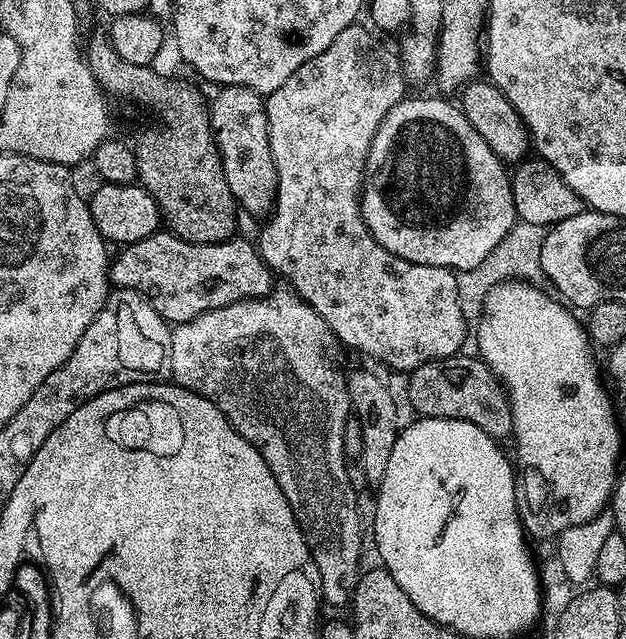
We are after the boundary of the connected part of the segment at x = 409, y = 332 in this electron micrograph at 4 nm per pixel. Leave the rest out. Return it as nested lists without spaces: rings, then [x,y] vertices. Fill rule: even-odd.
[[[356,25],[345,29],[342,33],[337,33],[333,45],[325,49],[325,53],[317,53],[313,61],[305,61],[281,89],[277,89],[271,95],[266,96],[265,110],[267,112],[267,129],[269,131],[269,149],[273,151],[273,165],[277,171],[277,185],[275,189],[275,202],[266,216],[263,228],[259,231],[257,238],[257,250],[264,263],[271,268],[276,276],[288,279],[290,290],[295,291],[301,296],[307,304],[312,307],[317,314],[323,318],[327,325],[328,332],[335,335],[347,347],[356,347],[363,355],[368,355],[371,359],[376,359],[379,363],[384,363],[395,373],[410,373],[416,371],[421,365],[429,361],[444,359],[450,355],[460,354],[464,350],[463,342],[469,339],[469,320],[463,316],[461,301],[457,297],[456,272],[450,267],[434,267],[433,265],[417,265],[413,261],[405,261],[389,249],[385,249],[375,240],[373,233],[363,220],[363,214],[359,208],[359,196],[363,193],[363,180],[367,169],[367,154],[369,145],[381,125],[385,121],[385,113],[393,109],[408,94],[408,80],[403,74],[401,59],[398,54],[395,55],[379,39],[374,39],[362,25]]]

